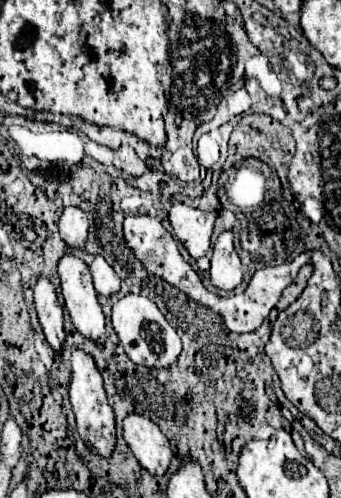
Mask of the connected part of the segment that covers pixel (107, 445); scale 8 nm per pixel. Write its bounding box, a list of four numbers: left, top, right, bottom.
[69,347,115,457]

